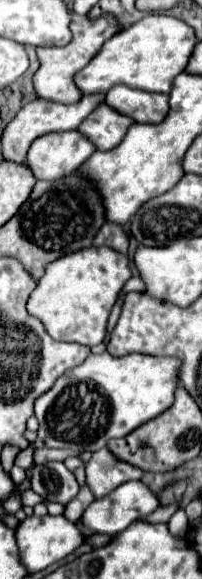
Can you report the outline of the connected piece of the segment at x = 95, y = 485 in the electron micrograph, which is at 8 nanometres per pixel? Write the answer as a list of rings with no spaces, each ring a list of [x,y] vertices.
[[[107,447],[93,453],[91,461],[87,463],[87,485],[97,499],[109,495],[121,483],[127,483],[131,479],[141,479],[143,475],[145,471],[113,457]]]

